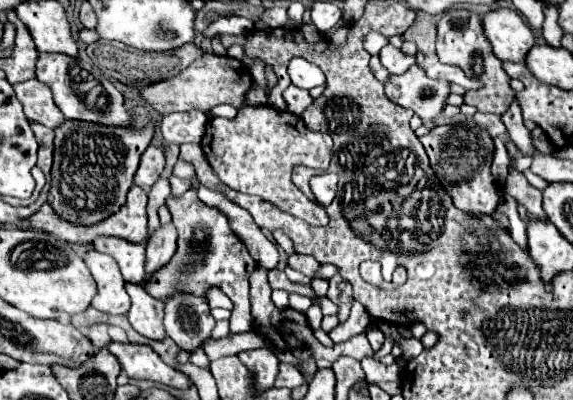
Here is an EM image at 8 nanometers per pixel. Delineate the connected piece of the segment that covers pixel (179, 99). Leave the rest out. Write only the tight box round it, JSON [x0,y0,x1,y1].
[141,53,253,115]

